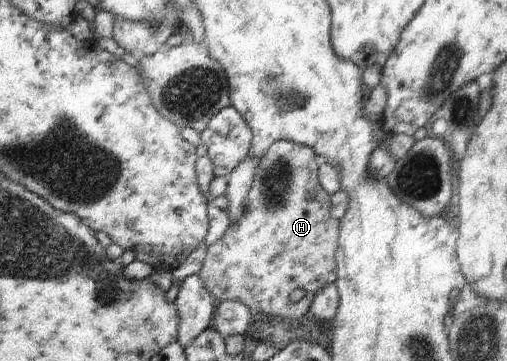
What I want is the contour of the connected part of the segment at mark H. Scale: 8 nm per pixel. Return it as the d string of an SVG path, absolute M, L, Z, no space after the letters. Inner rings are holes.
M275 141L267 152L255 173L253 187L245 199L245 213L225 231L225 235L207 247L205 261L198 277L211 291L216 303L223 301L241 301L245 303L253 316L269 319L285 318L304 321L310 317L313 295L325 285L334 283L335 251L339 236L339 220L331 216L331 197L325 193L318 181L320 161L311 147L298 145L293 141ZM295 289L303 289L305 298L293 302L290 295Z

